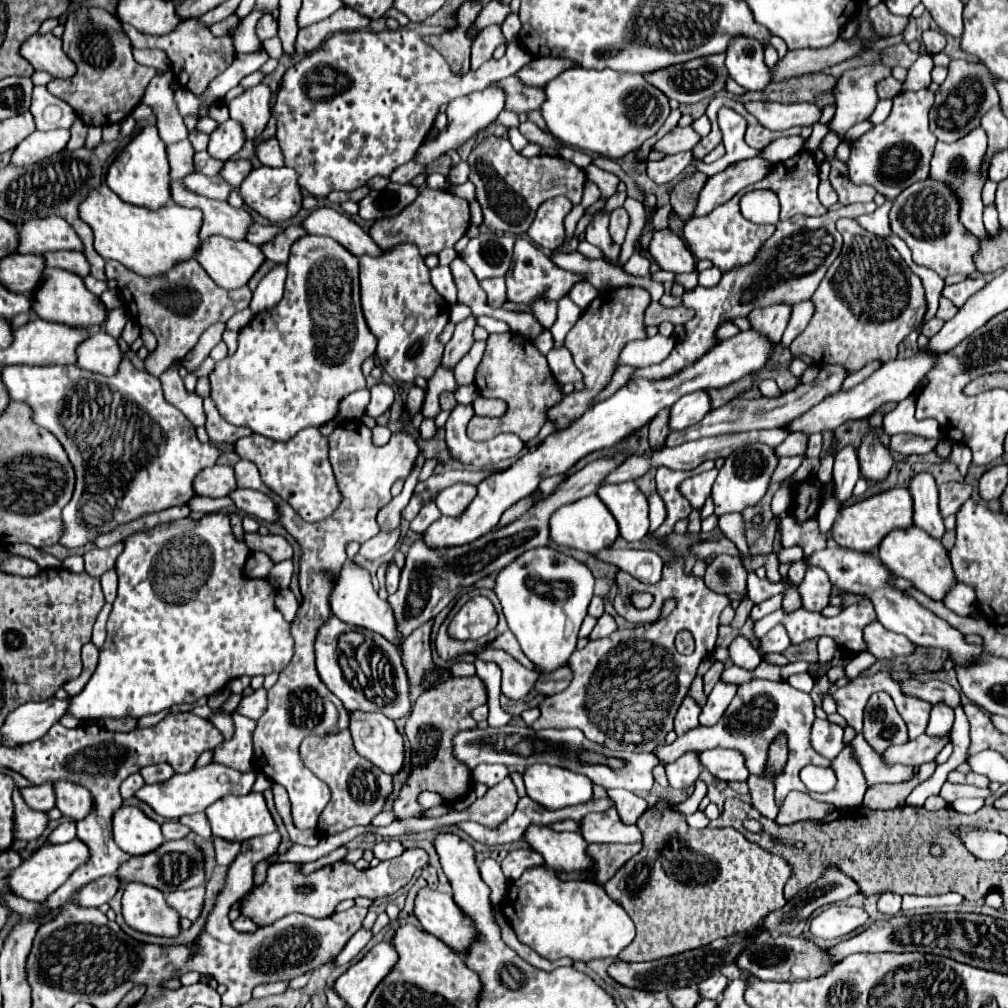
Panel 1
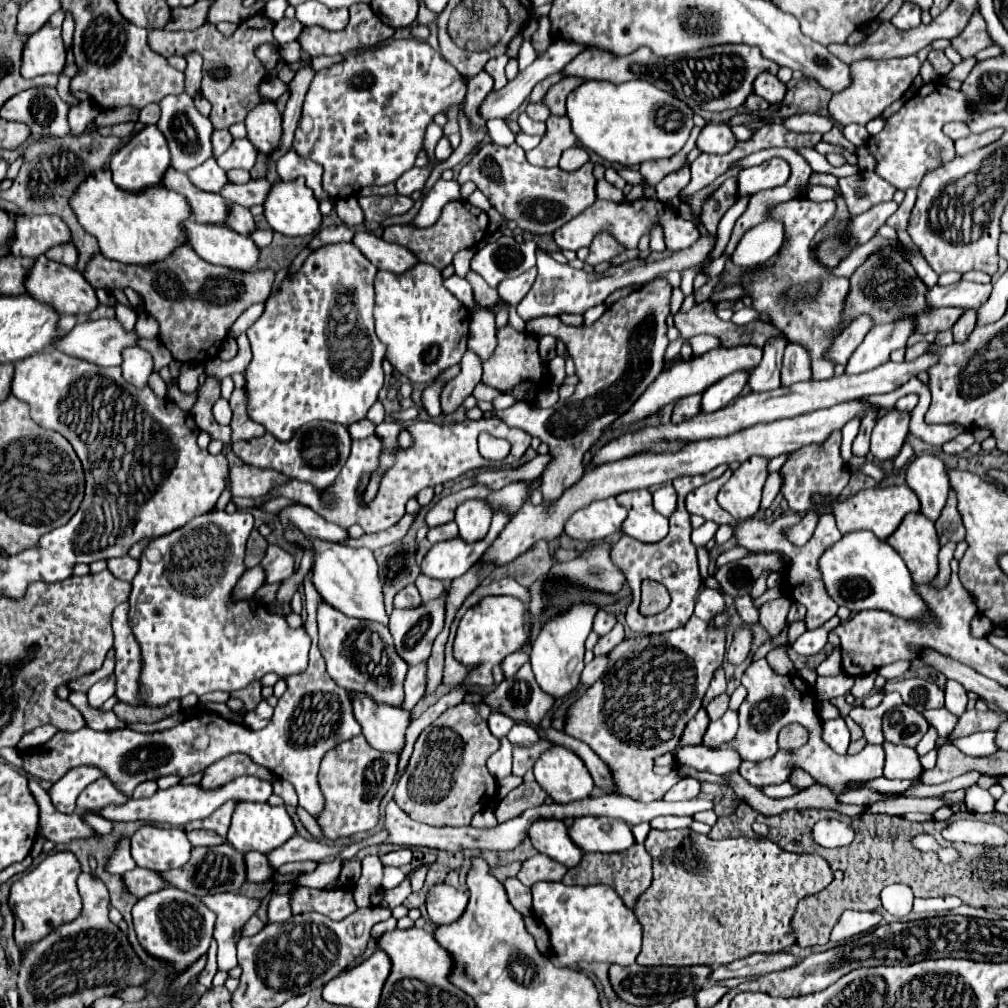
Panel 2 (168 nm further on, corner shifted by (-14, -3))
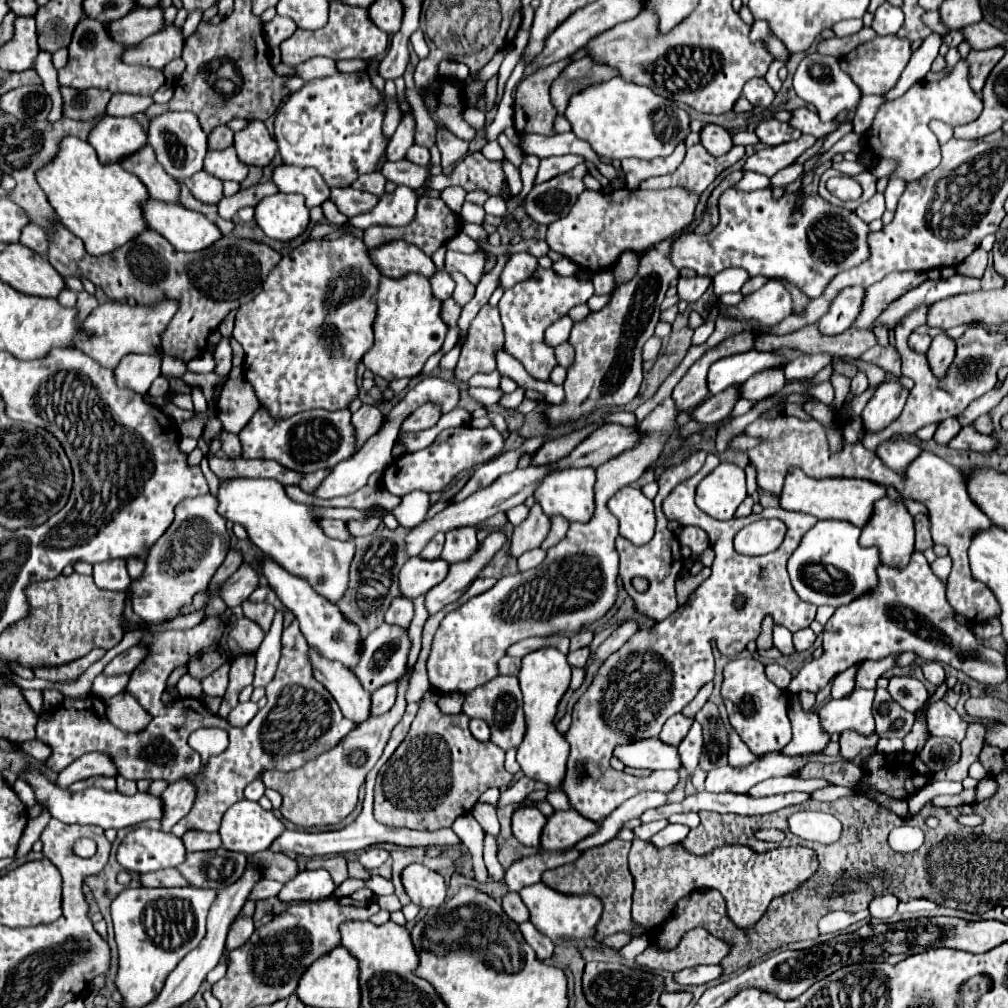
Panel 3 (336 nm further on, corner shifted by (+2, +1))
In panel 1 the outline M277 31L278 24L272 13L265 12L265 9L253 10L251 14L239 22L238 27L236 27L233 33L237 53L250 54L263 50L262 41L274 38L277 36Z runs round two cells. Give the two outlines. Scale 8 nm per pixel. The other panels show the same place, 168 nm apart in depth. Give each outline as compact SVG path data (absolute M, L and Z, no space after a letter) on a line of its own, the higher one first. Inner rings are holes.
M265 9L253 10L239 22L233 33L237 53L250 54L263 50L263 43L257 38L256 25L264 14L267 14Z
M272 13L264 14L256 25L257 38L260 41L267 41L274 38L277 36L277 31L278 24Z

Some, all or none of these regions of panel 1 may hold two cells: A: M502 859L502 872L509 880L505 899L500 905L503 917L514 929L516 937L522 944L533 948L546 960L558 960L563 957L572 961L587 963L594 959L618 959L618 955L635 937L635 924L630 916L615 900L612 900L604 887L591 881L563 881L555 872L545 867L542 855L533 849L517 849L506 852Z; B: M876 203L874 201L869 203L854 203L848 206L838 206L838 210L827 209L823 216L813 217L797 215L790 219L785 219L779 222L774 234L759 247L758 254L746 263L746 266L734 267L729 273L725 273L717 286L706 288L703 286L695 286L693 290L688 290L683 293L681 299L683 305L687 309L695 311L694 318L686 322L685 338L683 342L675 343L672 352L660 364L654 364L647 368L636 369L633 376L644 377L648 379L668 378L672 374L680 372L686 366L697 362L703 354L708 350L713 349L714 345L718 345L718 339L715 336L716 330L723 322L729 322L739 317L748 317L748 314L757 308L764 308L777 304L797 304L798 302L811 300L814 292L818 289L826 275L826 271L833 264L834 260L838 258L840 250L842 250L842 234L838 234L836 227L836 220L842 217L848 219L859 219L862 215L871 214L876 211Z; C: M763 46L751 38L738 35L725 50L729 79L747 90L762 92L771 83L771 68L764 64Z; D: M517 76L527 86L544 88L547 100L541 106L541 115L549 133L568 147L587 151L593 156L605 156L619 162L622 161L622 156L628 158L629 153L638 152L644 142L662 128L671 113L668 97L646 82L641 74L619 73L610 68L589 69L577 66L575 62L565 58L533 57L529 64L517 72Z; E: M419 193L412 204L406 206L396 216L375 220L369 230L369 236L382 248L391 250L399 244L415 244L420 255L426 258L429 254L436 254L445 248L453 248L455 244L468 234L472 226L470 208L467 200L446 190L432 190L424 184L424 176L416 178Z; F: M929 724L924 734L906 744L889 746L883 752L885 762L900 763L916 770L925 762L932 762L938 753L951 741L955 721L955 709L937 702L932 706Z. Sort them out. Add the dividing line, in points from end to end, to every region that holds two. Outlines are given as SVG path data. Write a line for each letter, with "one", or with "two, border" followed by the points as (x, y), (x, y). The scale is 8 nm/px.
A: two, border (544, 865), (540, 864), (530, 867), (510, 882)
B: one
C: one
D: two, border (576, 66), (563, 70), (542, 86)
E: one
F: two, border (925, 732), (933, 737), (940, 737), (948, 732), (950, 733)

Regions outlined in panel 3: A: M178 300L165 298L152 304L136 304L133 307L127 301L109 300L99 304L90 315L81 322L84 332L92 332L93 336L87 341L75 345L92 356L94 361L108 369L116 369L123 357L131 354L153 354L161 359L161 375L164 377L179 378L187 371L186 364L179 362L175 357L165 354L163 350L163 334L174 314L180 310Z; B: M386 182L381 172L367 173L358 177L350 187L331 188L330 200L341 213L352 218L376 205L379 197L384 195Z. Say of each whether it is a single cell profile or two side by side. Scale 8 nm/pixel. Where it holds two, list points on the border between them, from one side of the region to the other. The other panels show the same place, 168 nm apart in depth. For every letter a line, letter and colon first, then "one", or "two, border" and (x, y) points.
A: one
B: two, border (351, 186), (375, 194), (378, 197)

